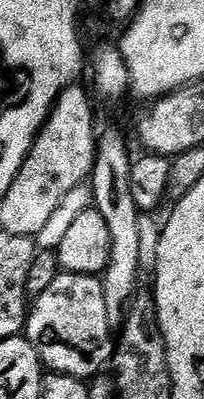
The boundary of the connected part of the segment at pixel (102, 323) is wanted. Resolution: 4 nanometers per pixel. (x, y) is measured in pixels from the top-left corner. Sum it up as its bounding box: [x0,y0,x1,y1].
[26,271,113,382]

